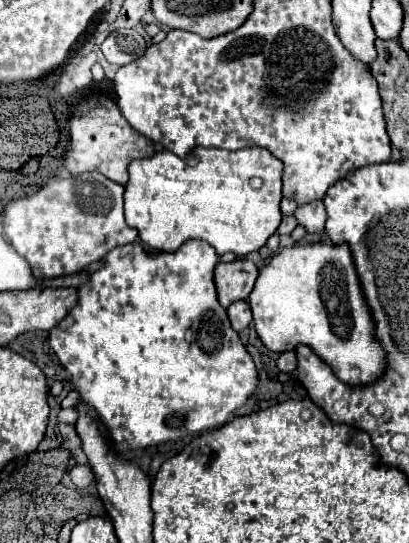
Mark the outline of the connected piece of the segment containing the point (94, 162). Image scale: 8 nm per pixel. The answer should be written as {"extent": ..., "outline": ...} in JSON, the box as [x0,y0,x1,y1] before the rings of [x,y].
{"extent":[65,97,153,185],"outline":[[[95,97],[93,101],[83,101],[75,109],[71,121],[69,121],[69,137],[71,147],[65,157],[65,167],[73,175],[81,175],[85,171],[99,171],[105,177],[109,177],[115,183],[125,185],[127,183],[127,165],[133,159],[151,157],[153,141],[139,135],[121,115],[115,101],[105,97]]]}

